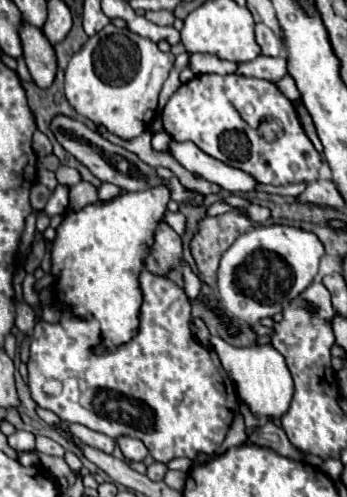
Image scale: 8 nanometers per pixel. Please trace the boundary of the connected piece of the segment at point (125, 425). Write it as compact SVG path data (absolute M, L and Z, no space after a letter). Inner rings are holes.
M144 270L140 274L140 286L142 286L142 294L144 294L144 302L142 302L142 308L140 308L140 332L136 338L132 338L128 344L120 346L116 352L112 354L94 354L92 352L92 346L96 346L100 342L100 328L98 324L94 324L94 320L78 320L74 318L70 312L62 312L62 318L60 322L56 324L48 324L48 322L38 322L36 328L34 328L34 338L30 342L30 360L28 360L28 388L30 388L30 394L32 398L36 400L36 404L40 408L48 408L52 410L54 414L58 414L64 422L78 422L94 432L102 432L110 438L120 438L120 436L130 436L130 438L138 438L144 442L144 446L148 448L150 456L156 460L156 462L170 462L174 458L190 458L194 460L200 452L202 454L214 454L220 444L224 442L226 434L228 434L228 428L232 424L232 418L236 414L236 388L232 384L232 380L228 380L222 364L220 364L220 358L218 354L214 352L214 348L206 348L202 346L190 332L190 324L192 324L192 316L190 316L190 302L188 302L188 296L184 294L184 290L180 286L176 286L170 278L160 278L160 276L154 276L150 274L148 270ZM50 380L58 380L62 384L60 388L60 394L52 396L44 390L46 382Z

